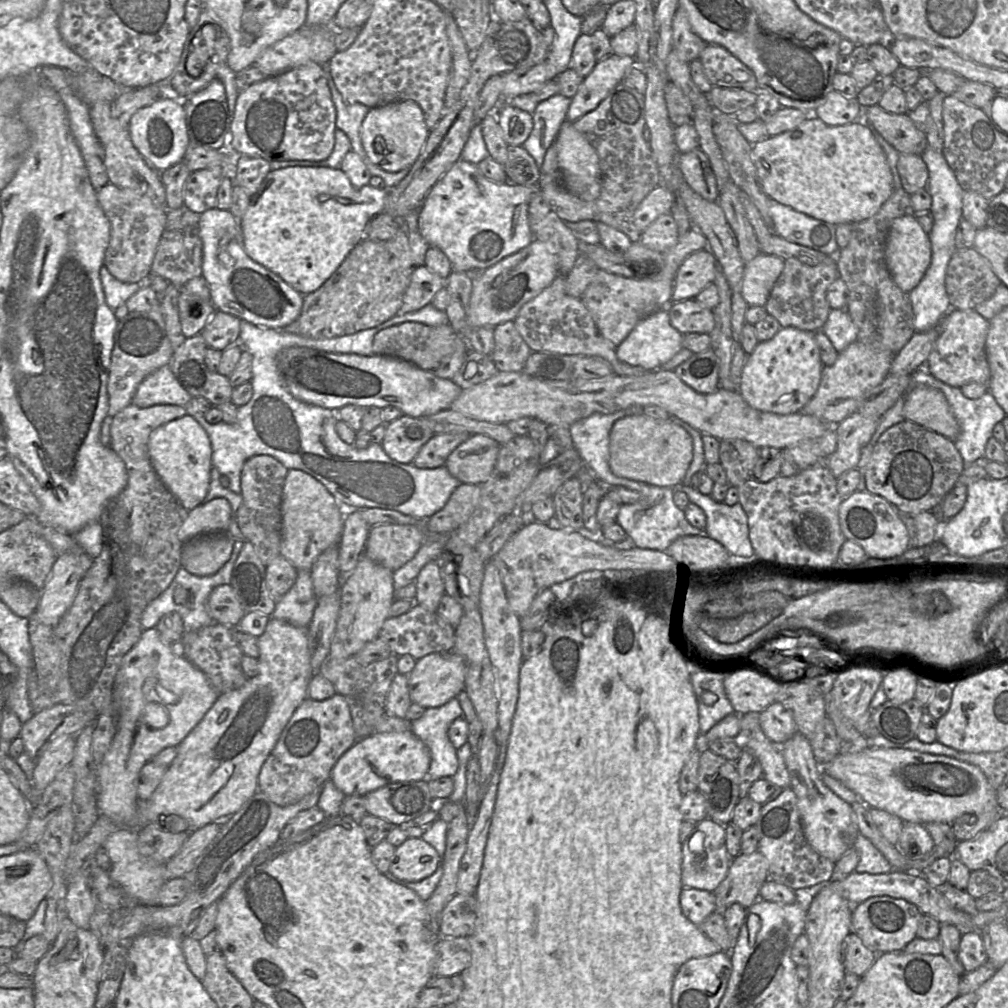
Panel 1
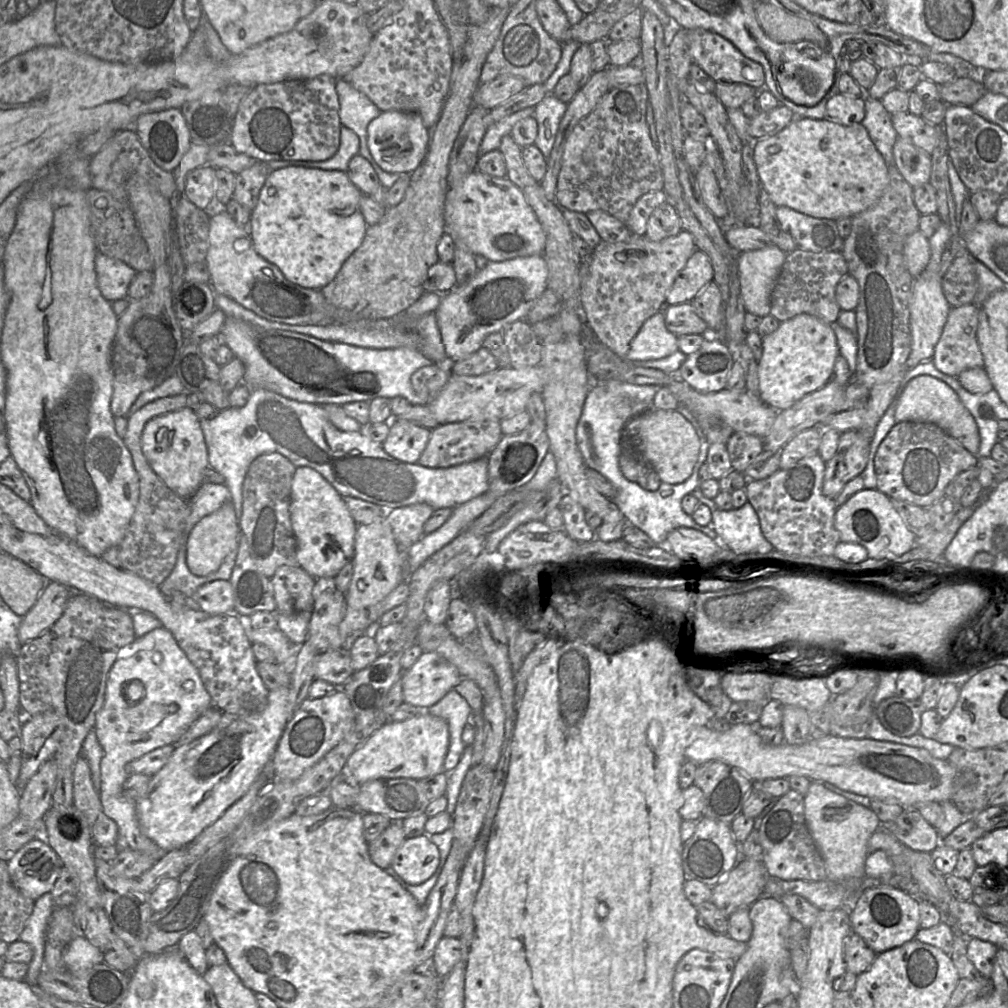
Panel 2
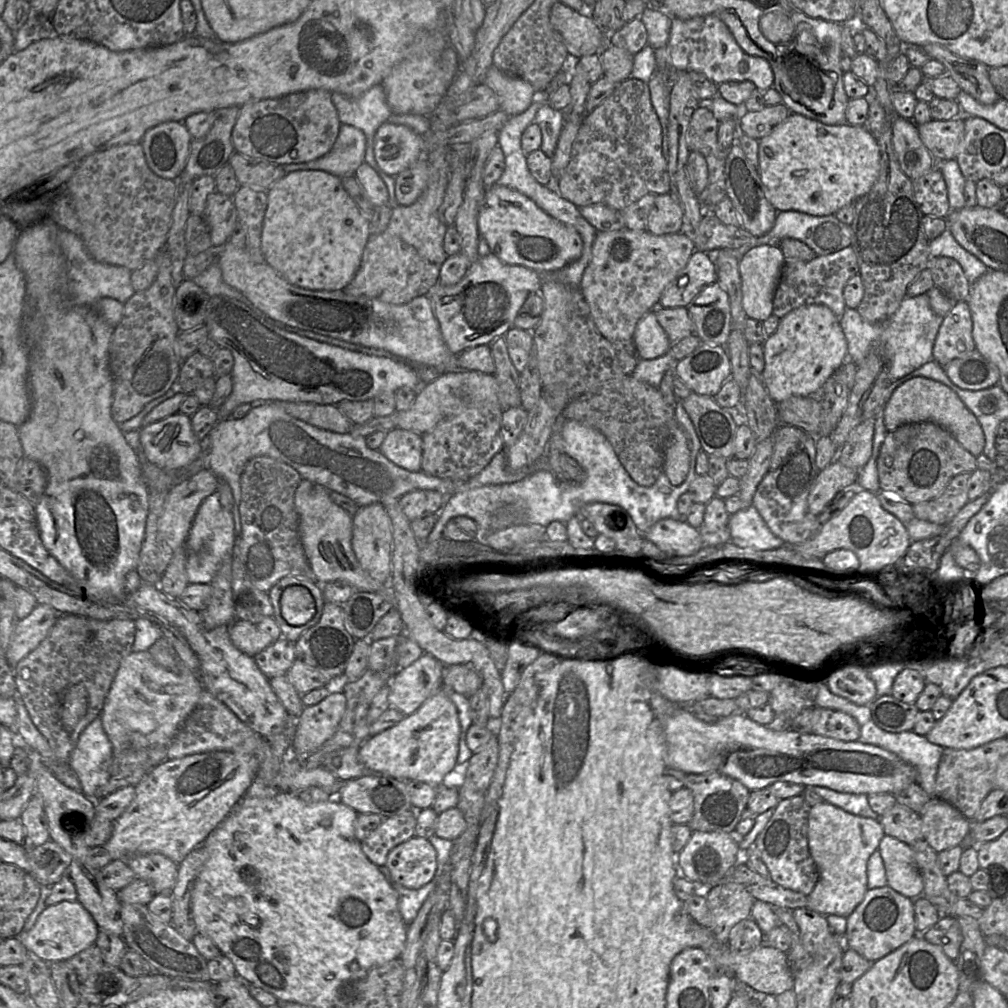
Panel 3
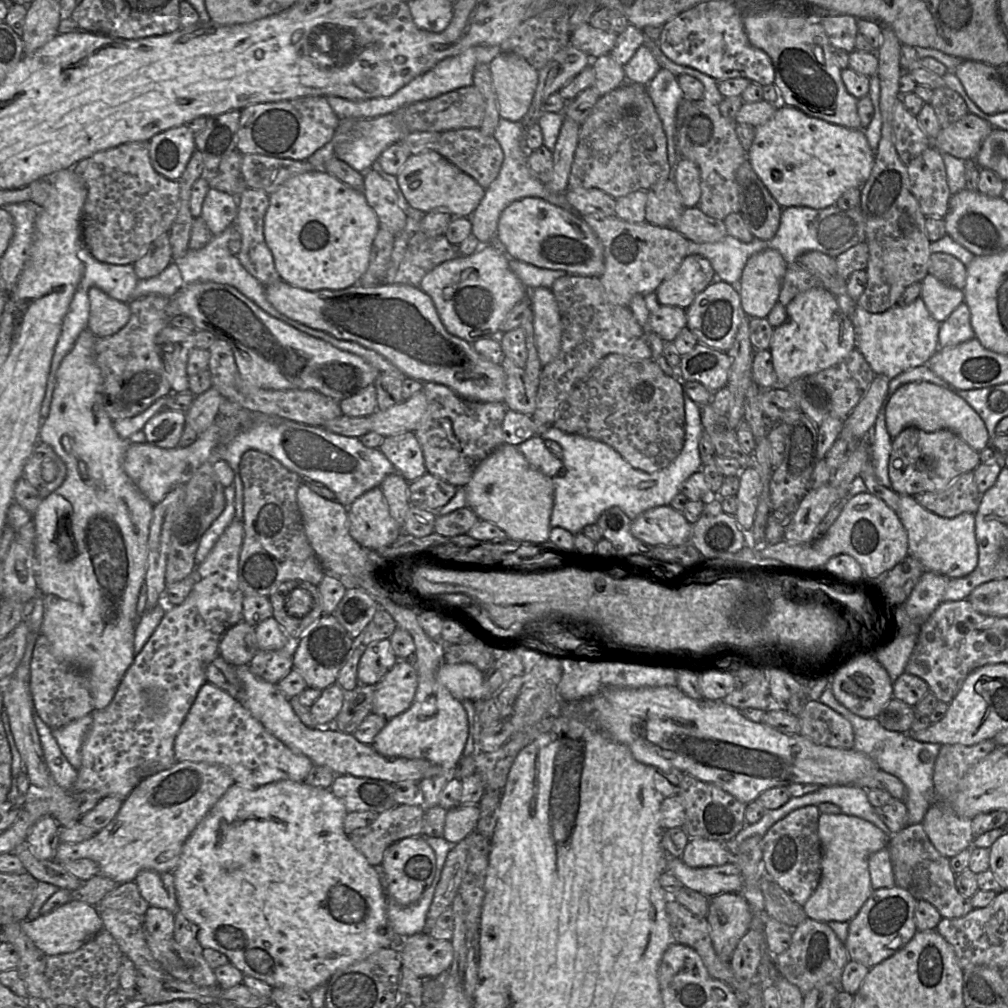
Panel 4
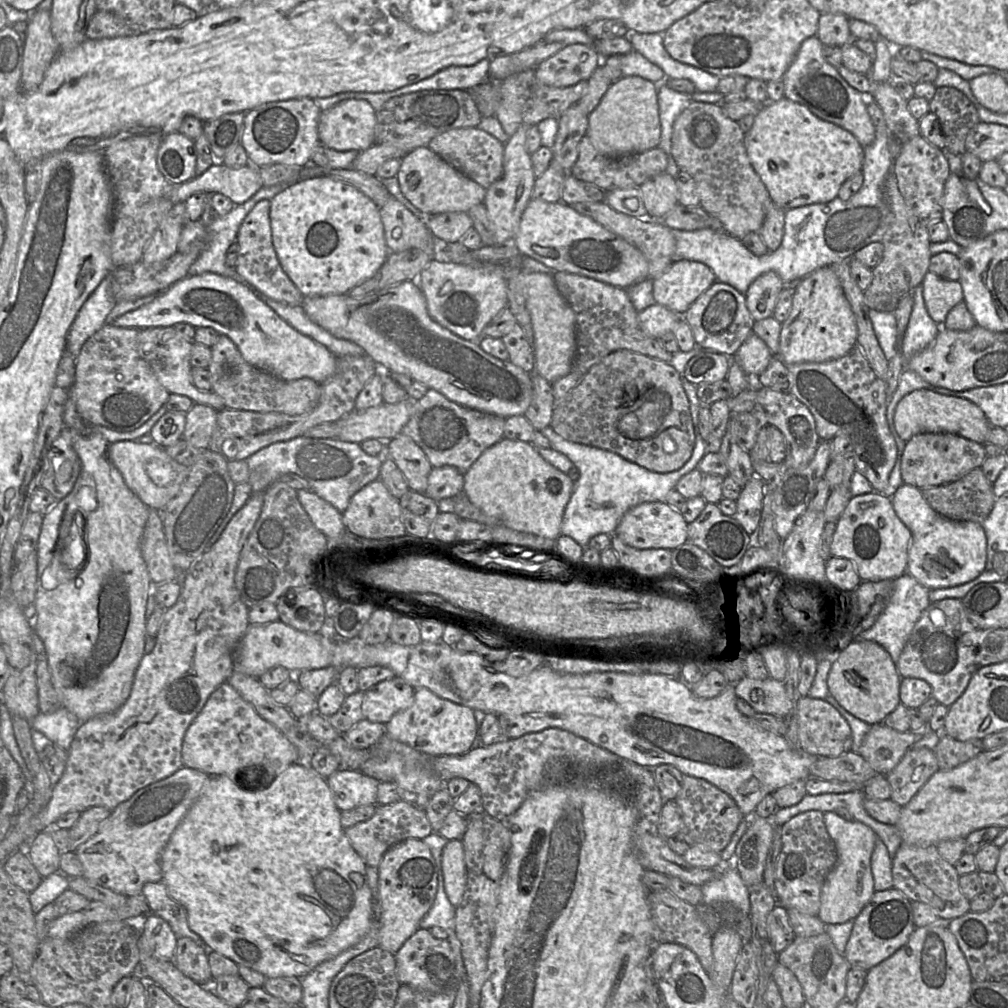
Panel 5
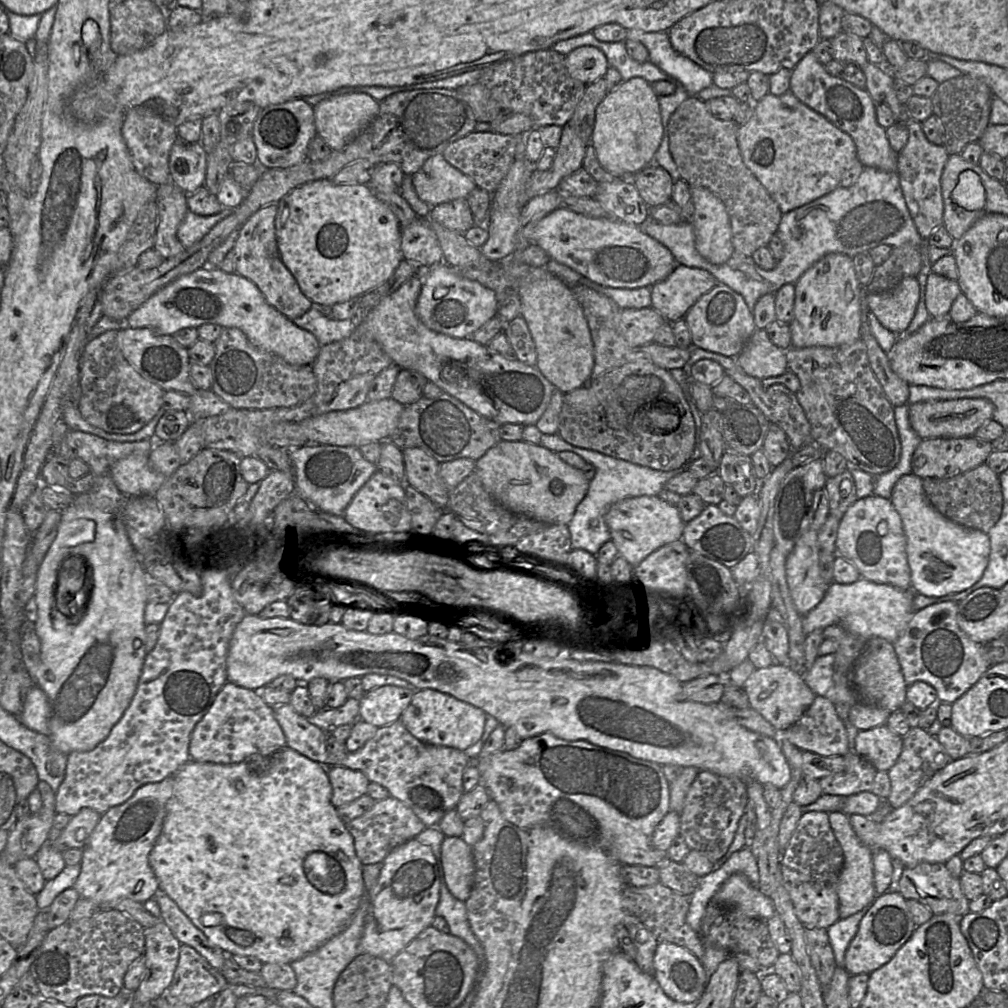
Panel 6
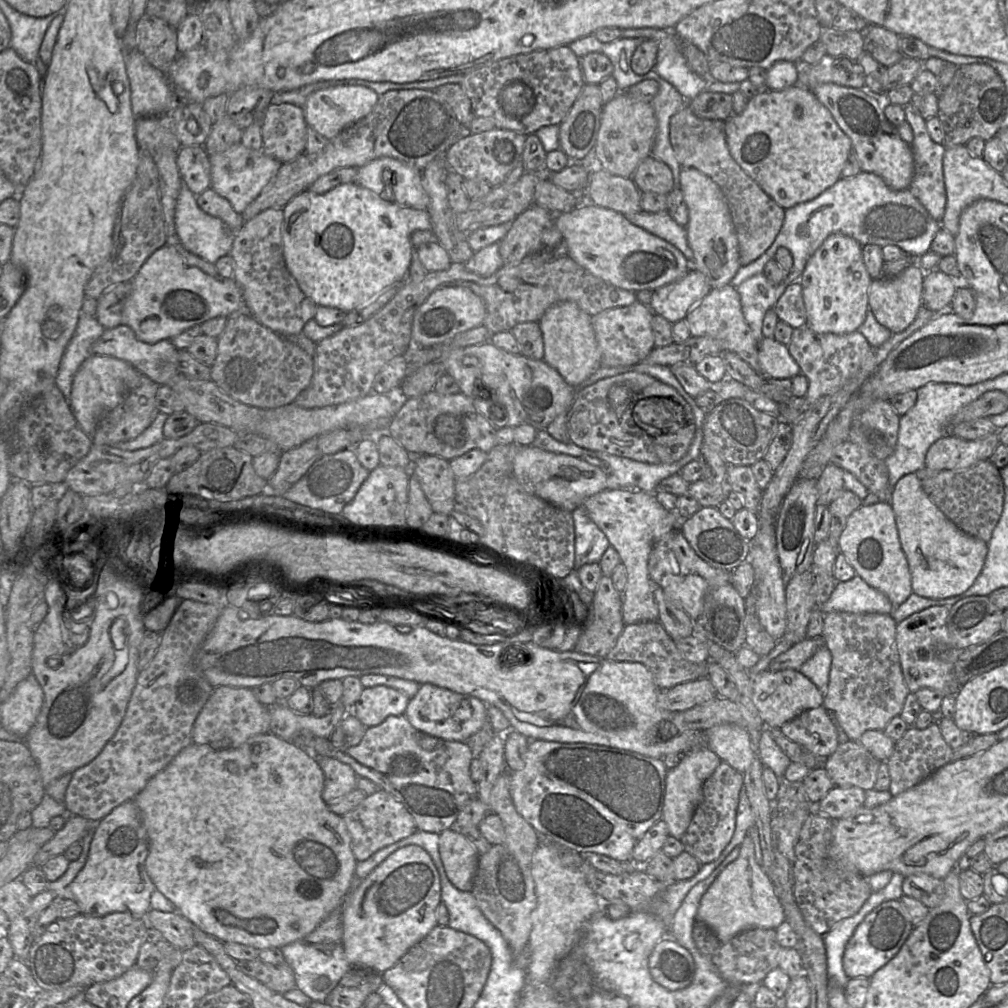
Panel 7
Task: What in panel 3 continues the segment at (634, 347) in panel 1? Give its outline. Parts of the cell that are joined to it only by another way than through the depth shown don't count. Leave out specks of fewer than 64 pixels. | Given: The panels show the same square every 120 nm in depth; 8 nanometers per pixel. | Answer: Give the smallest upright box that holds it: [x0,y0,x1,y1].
[633,310,673,359]

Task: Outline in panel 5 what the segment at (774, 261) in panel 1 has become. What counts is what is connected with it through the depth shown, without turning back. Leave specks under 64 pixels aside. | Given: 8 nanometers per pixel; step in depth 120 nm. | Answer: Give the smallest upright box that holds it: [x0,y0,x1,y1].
[745,271,785,321]

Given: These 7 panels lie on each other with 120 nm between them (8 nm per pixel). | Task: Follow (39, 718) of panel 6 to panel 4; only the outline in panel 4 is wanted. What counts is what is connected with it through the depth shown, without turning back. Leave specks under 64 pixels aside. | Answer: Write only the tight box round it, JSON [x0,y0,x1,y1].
[52,714,92,771]

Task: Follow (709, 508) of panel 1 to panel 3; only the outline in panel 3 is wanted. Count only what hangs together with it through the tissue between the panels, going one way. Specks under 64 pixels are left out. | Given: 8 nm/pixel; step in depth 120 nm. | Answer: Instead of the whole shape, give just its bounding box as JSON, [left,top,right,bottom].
[729,505,785,550]

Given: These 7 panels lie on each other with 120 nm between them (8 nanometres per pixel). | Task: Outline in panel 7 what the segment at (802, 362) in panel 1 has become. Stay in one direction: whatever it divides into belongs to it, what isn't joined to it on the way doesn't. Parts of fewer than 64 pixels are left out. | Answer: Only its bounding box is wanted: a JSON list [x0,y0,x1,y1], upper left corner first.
[800,234,872,335]

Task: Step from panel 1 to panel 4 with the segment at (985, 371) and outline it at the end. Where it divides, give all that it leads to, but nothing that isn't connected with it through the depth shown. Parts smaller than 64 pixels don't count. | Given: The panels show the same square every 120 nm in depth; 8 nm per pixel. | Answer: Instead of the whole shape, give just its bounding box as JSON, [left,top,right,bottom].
[938,302,975,348]

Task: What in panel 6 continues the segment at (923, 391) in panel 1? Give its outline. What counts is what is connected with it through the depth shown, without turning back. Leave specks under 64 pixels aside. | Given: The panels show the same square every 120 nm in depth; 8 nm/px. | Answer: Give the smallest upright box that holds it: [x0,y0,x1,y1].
[909,398,994,439]

